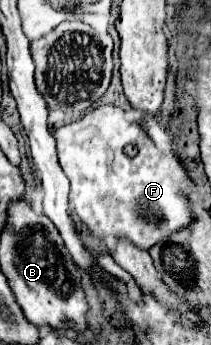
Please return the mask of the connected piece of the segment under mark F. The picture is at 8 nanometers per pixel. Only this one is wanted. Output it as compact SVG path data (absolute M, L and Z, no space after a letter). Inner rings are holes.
M100 106L80 120L58 128L54 134L60 166L70 180L68 200L90 234L98 240L106 236L128 238L134 246L150 250L160 240L194 222L190 208L194 178L176 154L158 150L146 132L140 142L132 142L130 136L136 136L136 122L130 122L126 112L116 106ZM126 144L138 146L134 158L126 156Z

